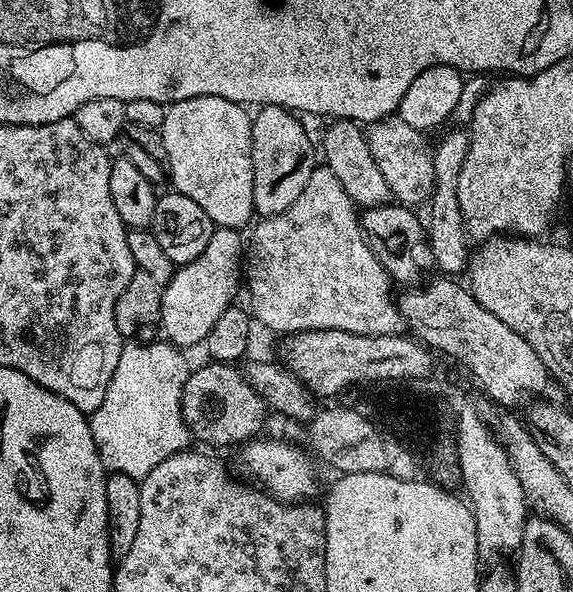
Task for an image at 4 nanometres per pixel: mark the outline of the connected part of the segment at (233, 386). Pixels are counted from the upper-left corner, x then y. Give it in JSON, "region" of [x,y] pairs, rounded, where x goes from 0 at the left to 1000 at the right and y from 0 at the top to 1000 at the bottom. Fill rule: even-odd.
{"region":[[[361,611],[351,622],[337,620],[318,659],[318,706],[335,728],[337,738],[356,750],[391,757],[396,750],[424,753],[452,738],[461,723],[461,708],[471,691],[461,674],[436,652],[431,633],[405,615]]]}

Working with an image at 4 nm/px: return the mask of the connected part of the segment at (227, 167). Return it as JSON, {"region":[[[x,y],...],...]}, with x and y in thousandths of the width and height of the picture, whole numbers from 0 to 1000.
{"region":[[[347,162],[346,166],[325,166],[318,172],[304,172],[291,177],[286,204],[276,218],[283,240],[290,240],[290,267],[293,269],[293,296],[297,311],[305,323],[325,328],[325,334],[339,334],[339,341],[346,341],[346,348],[353,348],[353,355],[360,355],[360,361],[370,372],[372,380],[386,385],[424,387],[424,378],[433,370],[442,370],[443,360],[443,287],[440,285],[440,196],[435,184],[422,176],[410,176],[394,166],[380,166],[379,162]]]}

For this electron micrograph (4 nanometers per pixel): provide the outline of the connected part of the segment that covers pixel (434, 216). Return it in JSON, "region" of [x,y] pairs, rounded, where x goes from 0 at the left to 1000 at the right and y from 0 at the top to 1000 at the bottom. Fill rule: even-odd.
{"region":[[[810,220],[782,223],[752,252],[754,279],[761,289],[761,309],[750,336],[745,340],[747,372],[743,365],[743,412],[754,417],[754,439],[770,453],[770,461],[808,461],[815,454],[820,438],[820,400],[813,390],[810,363],[799,348],[799,321],[796,319],[796,292],[801,291],[806,274],[817,258],[818,225]]]}

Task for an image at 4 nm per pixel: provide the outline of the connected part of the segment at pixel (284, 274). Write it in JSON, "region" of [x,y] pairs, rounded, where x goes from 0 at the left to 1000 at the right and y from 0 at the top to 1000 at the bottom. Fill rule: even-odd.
{"region":[[[555,280],[541,294],[541,307],[534,307],[534,321],[527,321],[527,328],[520,328],[520,336],[513,340],[513,348],[506,348],[506,355],[492,355],[492,361],[464,365],[452,373],[454,380],[442,389],[440,400],[433,399],[429,405],[429,486],[433,480],[433,507],[440,512],[436,527],[452,552],[455,547],[457,552],[469,554],[475,561],[489,561],[487,564],[539,561],[541,557],[604,557],[611,564],[639,564],[640,568],[658,568],[660,564],[696,568],[707,559],[709,549],[705,539],[698,535],[698,515],[688,505],[688,493],[684,500],[688,475],[667,449],[667,443],[660,443],[653,422],[646,422],[646,416],[635,405],[628,368],[630,360],[625,356],[625,348],[614,340],[611,328],[604,328],[604,321],[597,321],[597,307],[590,307],[590,301],[583,301],[583,294],[572,282]]]}

